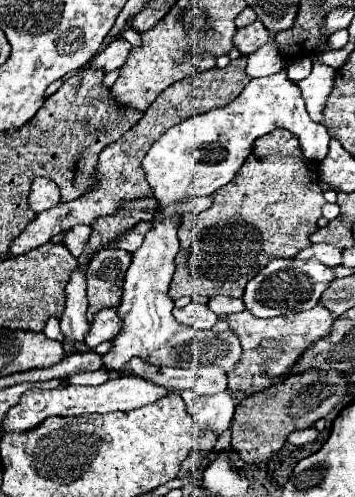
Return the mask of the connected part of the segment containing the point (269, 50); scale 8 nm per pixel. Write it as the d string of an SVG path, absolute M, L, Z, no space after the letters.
M271 36L269 42L255 54L249 56L249 64L247 64L247 74L251 78L261 78L261 76L273 76L281 70L285 70L287 64L283 58L279 58L277 54L277 42Z

